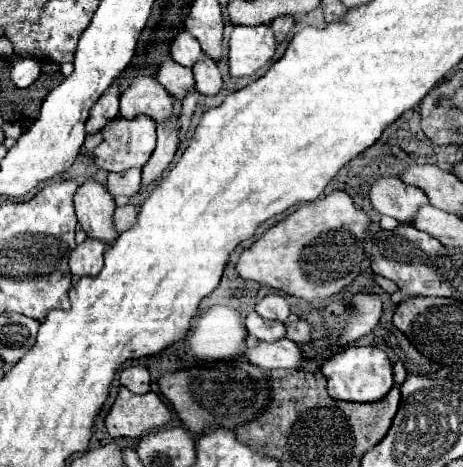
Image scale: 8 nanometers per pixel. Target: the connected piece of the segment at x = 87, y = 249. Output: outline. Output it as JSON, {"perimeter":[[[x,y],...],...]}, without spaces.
{"perimeter":[[[86,238],[84,244],[72,250],[70,254],[70,272],[78,278],[82,276],[96,276],[102,270],[102,254],[106,250],[106,244],[100,240]]]}

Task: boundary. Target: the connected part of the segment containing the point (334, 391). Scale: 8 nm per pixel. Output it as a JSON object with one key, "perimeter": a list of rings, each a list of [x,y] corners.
{"perimeter":[[[374,346],[348,348],[344,352],[338,352],[320,368],[320,372],[326,378],[328,394],[332,398],[344,400],[344,402],[376,402],[376,400],[384,398],[388,394],[388,390],[394,386],[392,364],[390,364],[386,352],[380,348],[374,348]]]}

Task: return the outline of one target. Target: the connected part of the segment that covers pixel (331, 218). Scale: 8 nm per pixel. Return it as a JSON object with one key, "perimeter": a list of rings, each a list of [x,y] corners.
{"perimeter":[[[334,190],[326,198],[300,206],[294,214],[286,216],[282,222],[268,228],[260,240],[256,240],[248,250],[242,252],[236,270],[246,280],[256,280],[264,286],[282,290],[286,294],[292,294],[304,300],[328,298],[340,292],[342,288],[346,288],[360,274],[368,228],[370,228],[370,218],[360,208],[354,206],[352,198],[346,192]]]}

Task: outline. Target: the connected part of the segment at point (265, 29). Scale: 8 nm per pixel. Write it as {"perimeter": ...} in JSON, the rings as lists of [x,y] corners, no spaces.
{"perimeter":[[[268,24],[262,26],[234,26],[230,34],[230,76],[250,76],[262,66],[266,66],[278,48],[278,42],[274,38],[274,32]]]}

